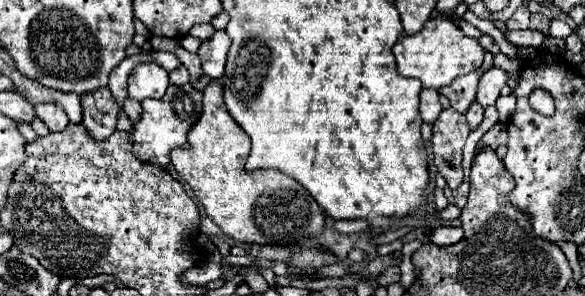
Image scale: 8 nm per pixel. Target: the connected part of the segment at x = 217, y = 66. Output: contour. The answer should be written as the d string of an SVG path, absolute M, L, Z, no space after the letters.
M217 30L209 40L205 40L199 48L199 58L203 64L203 70L211 76L211 78L221 78L223 70L225 70L225 60L227 60L227 52L229 52L231 40L227 36L225 30Z

